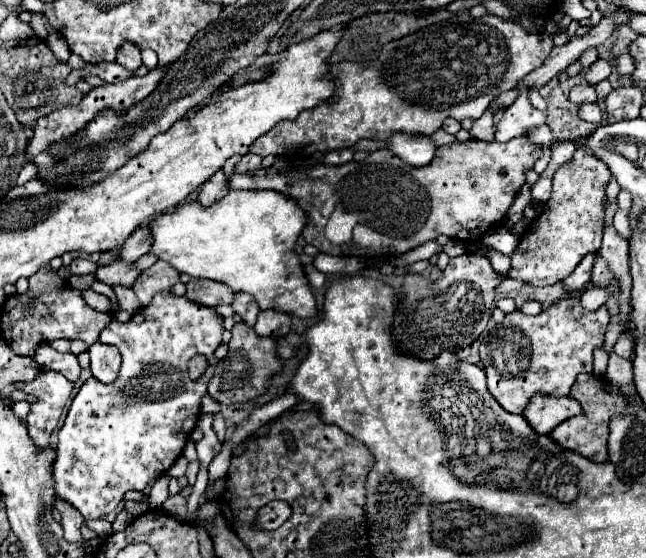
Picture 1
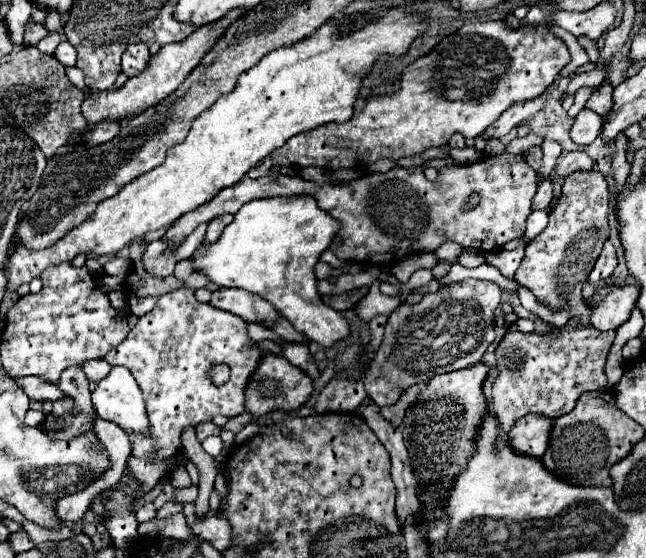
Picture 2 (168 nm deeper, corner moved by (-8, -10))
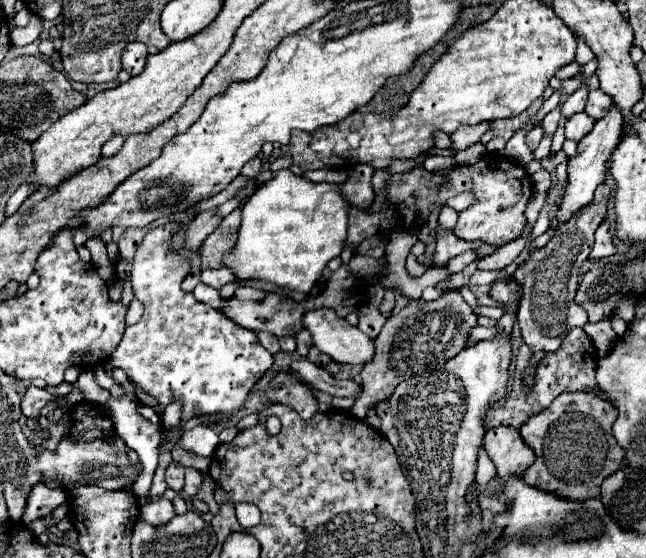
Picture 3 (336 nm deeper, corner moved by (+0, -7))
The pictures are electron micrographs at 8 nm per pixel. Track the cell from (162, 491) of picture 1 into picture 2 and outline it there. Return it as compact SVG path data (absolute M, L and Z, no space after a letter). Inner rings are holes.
M190 485L186 489L174 489L174 501L176 503L194 503L196 501L196 495L198 495L198 489L196 485Z

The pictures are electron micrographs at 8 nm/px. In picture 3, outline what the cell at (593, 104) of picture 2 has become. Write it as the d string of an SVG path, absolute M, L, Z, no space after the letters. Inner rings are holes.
M598 88L598 90L594 90L594 92L590 92L590 94L588 94L586 114L588 114L588 116L592 116L594 120L600 120L600 118L608 112L608 108L610 108L610 106L612 106L610 96L604 96L604 92Z

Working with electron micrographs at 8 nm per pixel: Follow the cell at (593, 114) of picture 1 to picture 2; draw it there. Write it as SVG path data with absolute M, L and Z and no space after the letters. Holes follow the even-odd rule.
M582 109L582 111L576 115L574 125L572 125L572 131L570 131L572 141L574 141L576 145L580 145L580 147L590 145L590 143L598 137L598 133L600 133L600 129L602 129L602 123L604 123L604 119L602 119L600 115L596 115L596 113L590 111L590 109Z

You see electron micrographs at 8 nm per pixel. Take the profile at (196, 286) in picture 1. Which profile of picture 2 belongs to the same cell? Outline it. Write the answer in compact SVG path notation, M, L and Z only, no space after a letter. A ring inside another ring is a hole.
M218 289L212 293L210 305L228 313L234 313L242 317L244 321L256 321L262 325L272 325L278 317L276 309L262 299L260 295L254 295L244 289Z

